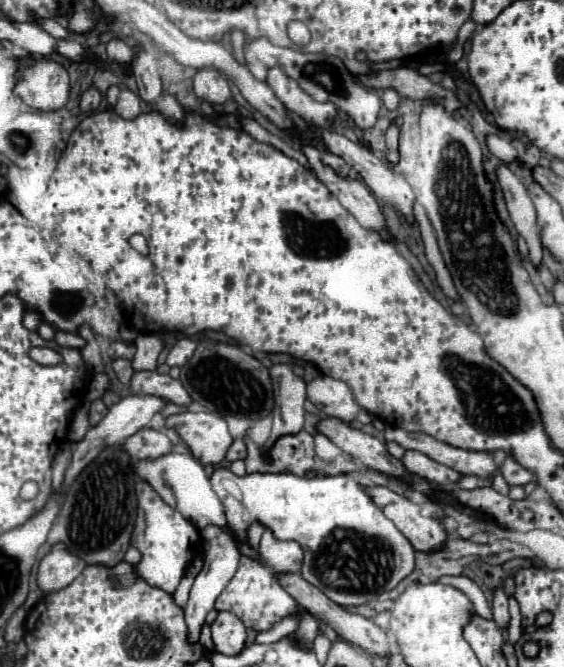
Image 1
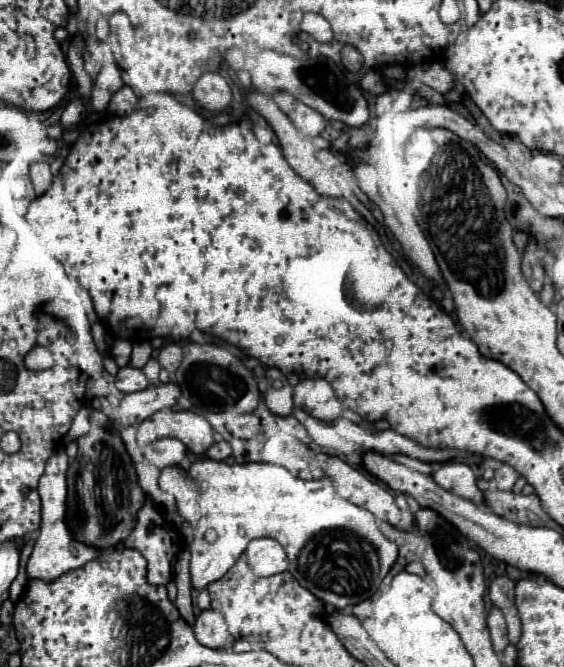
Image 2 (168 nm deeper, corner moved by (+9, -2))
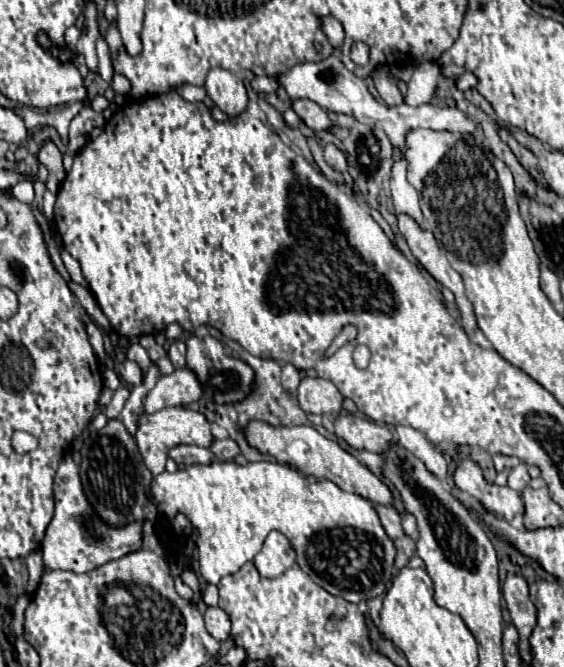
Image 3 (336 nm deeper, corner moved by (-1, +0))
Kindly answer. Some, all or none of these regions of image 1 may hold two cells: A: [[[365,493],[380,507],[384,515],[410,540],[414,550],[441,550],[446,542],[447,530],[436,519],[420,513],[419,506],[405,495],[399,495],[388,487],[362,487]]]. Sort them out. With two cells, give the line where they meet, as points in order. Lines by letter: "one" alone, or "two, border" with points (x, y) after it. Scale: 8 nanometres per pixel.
A: one

